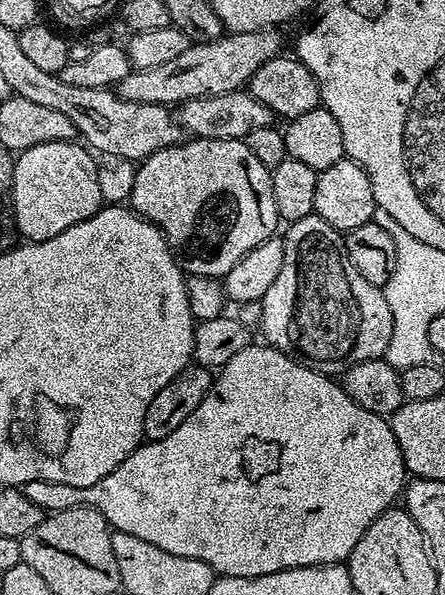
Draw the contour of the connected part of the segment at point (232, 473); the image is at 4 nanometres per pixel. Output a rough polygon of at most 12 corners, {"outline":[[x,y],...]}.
{"outline":[[267,343],[45,514],[222,577],[347,562],[389,418]]}

